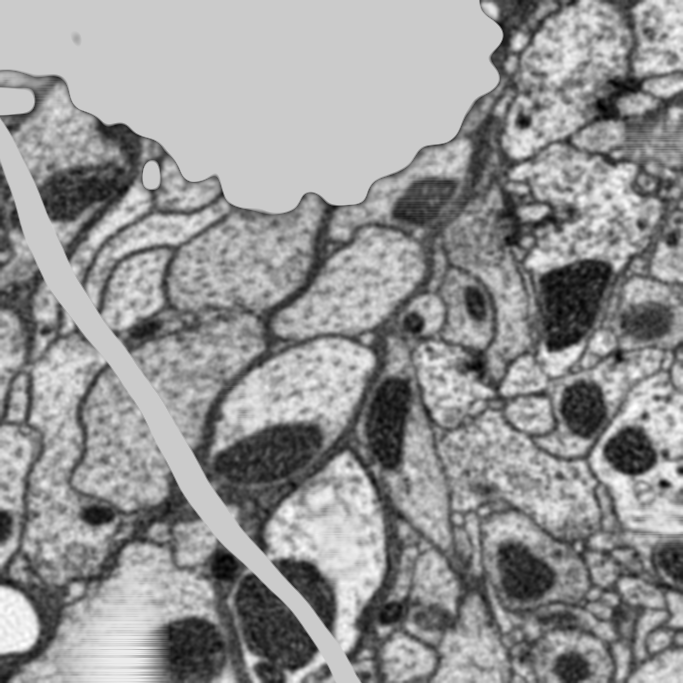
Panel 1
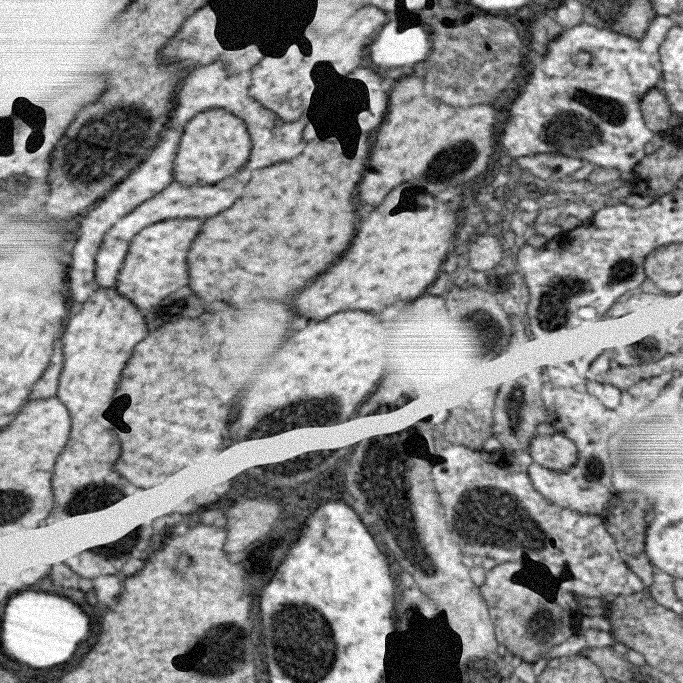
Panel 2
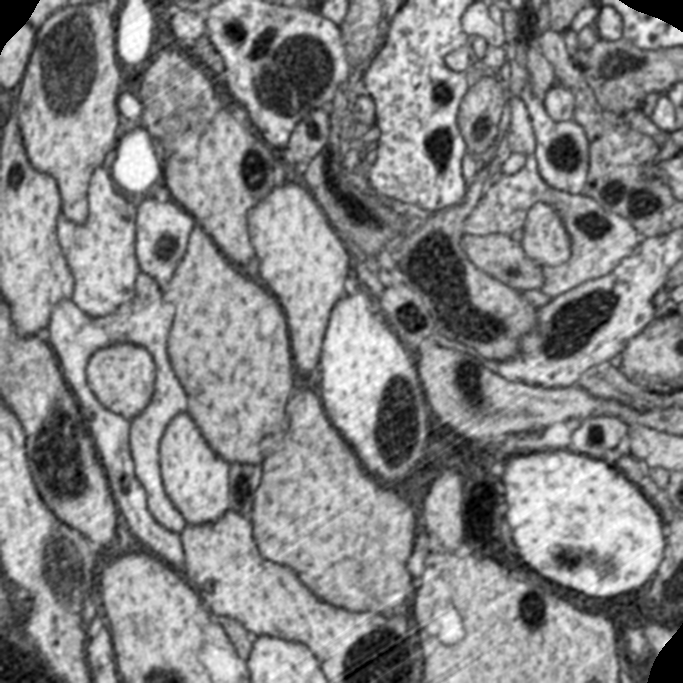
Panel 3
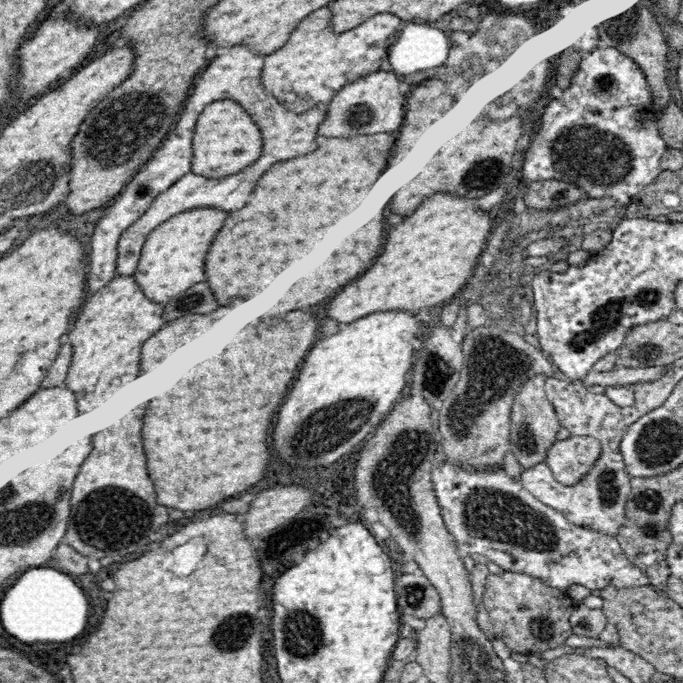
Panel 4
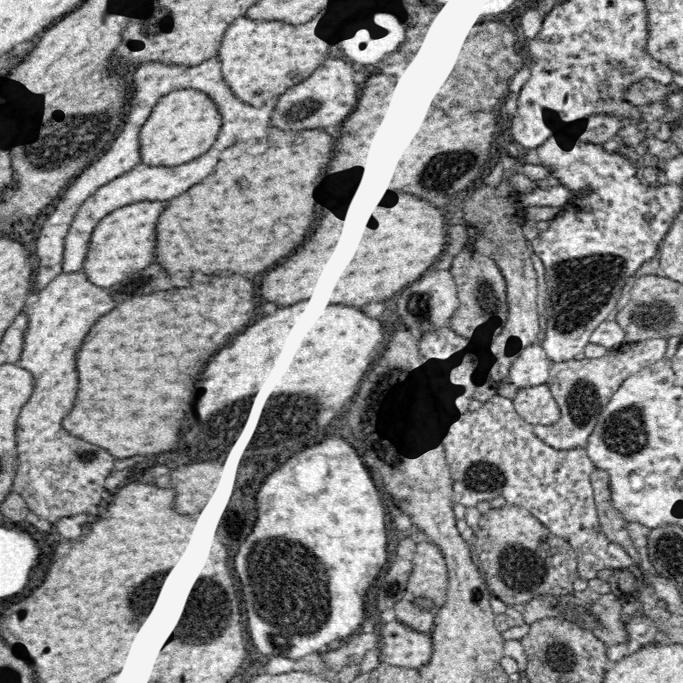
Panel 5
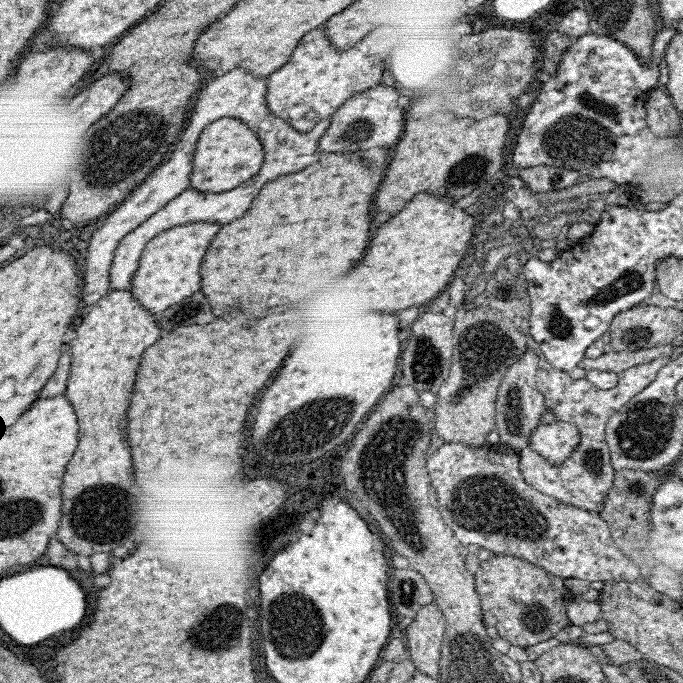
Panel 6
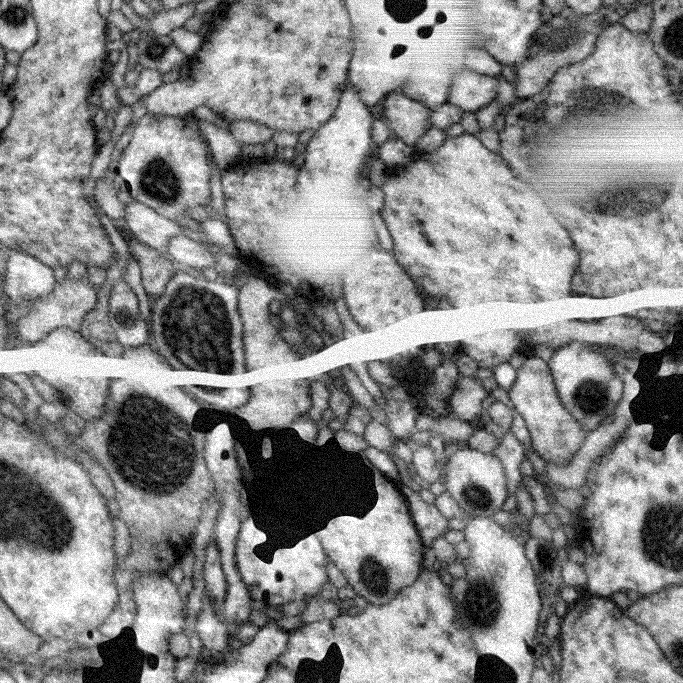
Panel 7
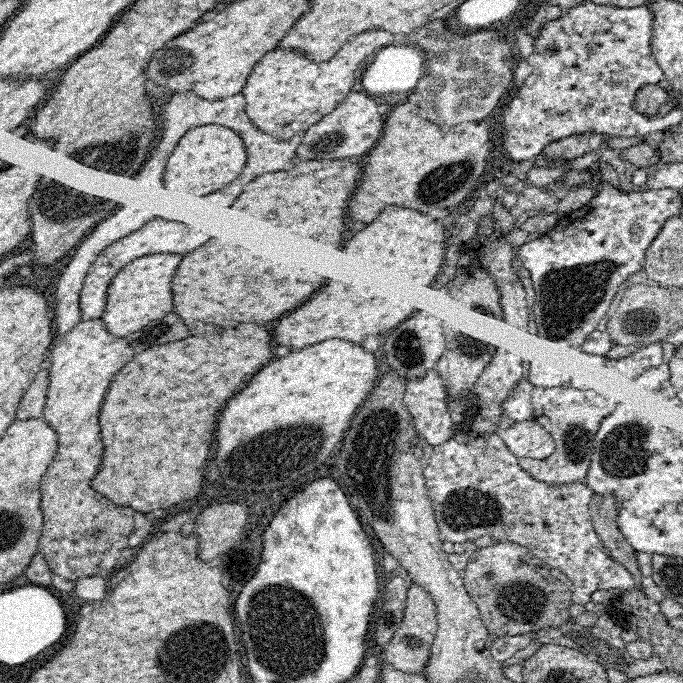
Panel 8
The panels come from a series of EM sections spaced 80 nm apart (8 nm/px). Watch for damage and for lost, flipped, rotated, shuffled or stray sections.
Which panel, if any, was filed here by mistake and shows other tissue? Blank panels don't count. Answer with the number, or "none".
7

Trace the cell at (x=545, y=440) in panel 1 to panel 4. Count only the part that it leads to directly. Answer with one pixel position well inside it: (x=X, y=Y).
(x=597, y=501)

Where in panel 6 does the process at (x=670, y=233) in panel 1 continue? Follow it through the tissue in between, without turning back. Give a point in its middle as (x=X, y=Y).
(x=676, y=277)

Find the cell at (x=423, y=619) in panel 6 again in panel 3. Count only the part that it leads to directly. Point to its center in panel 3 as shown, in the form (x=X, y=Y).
(x=673, y=452)

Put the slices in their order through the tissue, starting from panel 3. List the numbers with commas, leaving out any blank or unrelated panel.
3, 4, 6, 2, 8, 5, 1

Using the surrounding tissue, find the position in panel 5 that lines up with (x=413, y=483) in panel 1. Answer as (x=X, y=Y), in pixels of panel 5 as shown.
(x=412, y=470)

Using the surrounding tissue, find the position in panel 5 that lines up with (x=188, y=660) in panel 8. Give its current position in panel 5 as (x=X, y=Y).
(x=191, y=613)

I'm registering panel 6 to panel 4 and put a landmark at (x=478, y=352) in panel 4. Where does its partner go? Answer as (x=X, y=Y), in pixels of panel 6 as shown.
(x=471, y=343)

